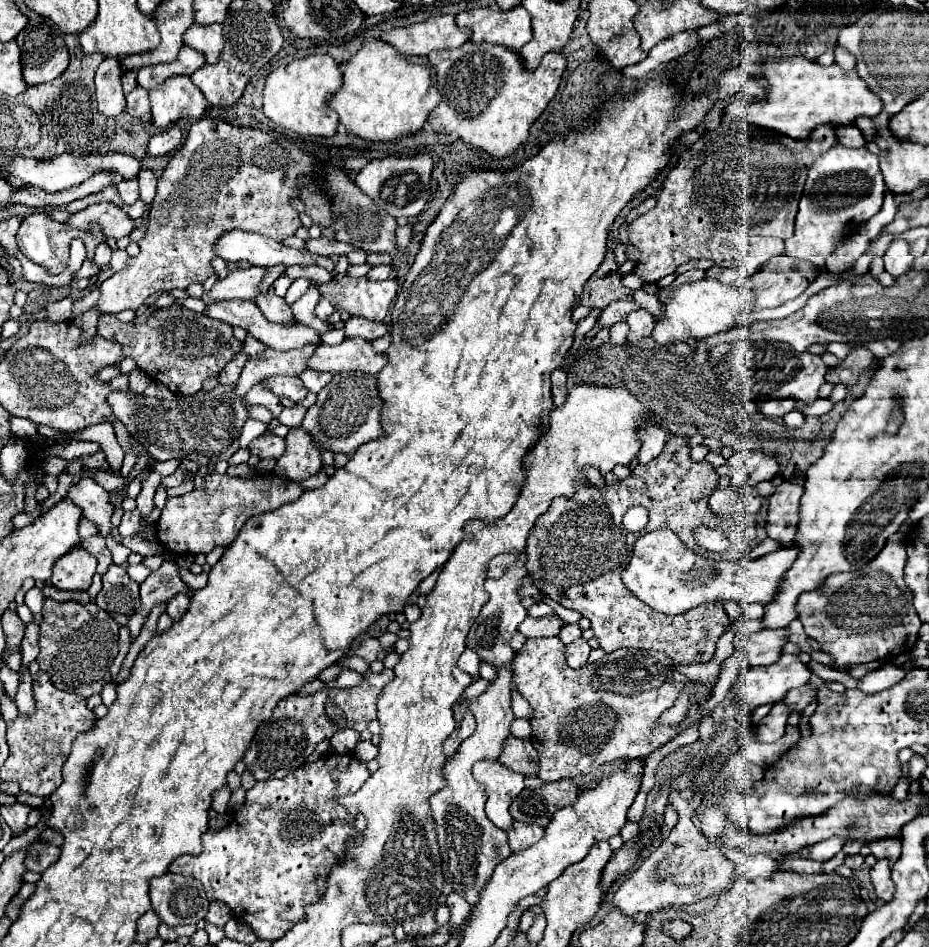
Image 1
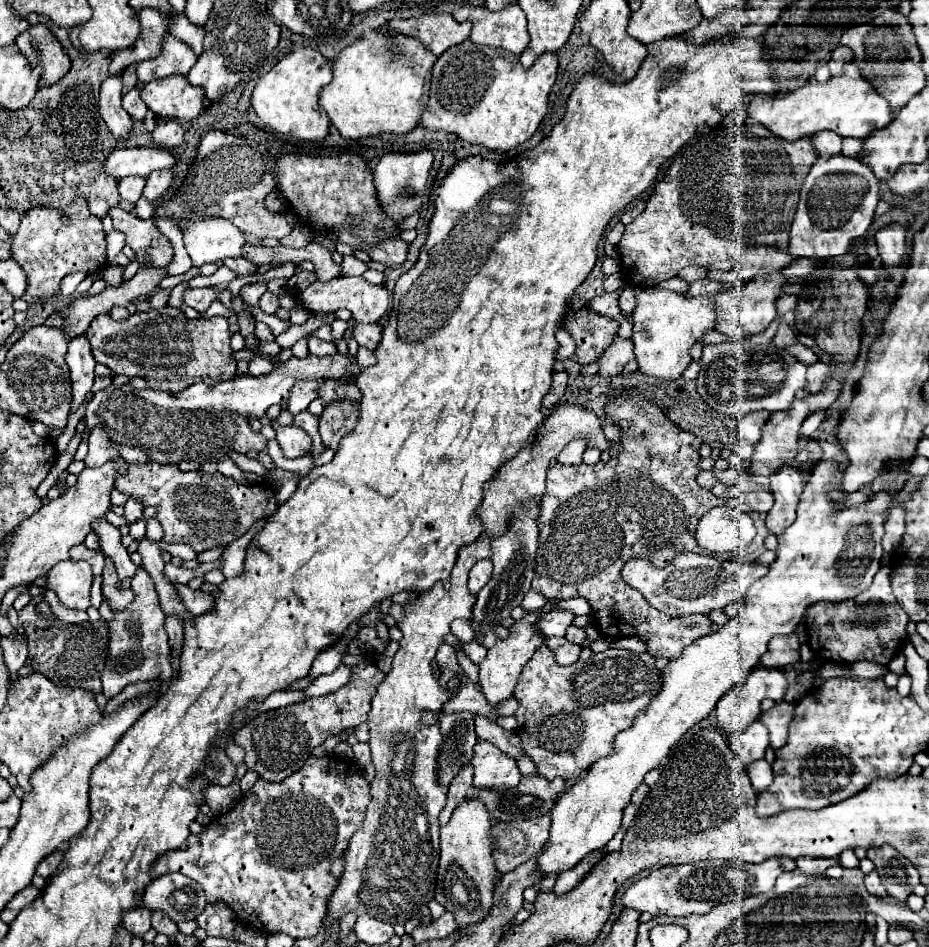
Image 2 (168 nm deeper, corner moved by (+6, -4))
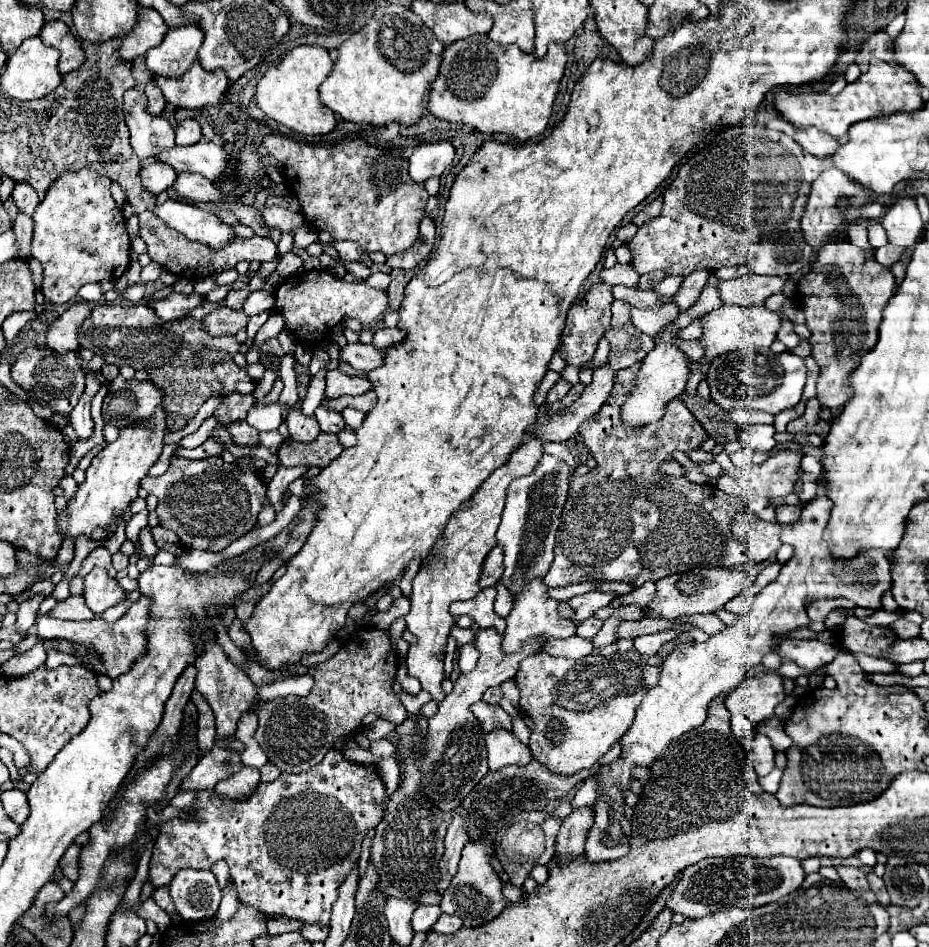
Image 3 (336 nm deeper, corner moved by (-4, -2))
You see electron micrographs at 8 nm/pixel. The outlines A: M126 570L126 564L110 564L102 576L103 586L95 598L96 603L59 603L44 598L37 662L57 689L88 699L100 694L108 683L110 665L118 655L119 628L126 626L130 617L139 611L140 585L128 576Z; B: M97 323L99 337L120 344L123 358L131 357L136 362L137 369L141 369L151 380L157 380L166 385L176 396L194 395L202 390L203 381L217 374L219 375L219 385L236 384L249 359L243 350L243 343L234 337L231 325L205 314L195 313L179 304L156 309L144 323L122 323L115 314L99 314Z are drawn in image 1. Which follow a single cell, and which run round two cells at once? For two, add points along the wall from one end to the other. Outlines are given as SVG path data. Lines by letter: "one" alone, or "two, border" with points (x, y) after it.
A: two, border (95, 604), (101, 607), (119, 627)
B: two, border (242, 349), (229, 361), (217, 373)

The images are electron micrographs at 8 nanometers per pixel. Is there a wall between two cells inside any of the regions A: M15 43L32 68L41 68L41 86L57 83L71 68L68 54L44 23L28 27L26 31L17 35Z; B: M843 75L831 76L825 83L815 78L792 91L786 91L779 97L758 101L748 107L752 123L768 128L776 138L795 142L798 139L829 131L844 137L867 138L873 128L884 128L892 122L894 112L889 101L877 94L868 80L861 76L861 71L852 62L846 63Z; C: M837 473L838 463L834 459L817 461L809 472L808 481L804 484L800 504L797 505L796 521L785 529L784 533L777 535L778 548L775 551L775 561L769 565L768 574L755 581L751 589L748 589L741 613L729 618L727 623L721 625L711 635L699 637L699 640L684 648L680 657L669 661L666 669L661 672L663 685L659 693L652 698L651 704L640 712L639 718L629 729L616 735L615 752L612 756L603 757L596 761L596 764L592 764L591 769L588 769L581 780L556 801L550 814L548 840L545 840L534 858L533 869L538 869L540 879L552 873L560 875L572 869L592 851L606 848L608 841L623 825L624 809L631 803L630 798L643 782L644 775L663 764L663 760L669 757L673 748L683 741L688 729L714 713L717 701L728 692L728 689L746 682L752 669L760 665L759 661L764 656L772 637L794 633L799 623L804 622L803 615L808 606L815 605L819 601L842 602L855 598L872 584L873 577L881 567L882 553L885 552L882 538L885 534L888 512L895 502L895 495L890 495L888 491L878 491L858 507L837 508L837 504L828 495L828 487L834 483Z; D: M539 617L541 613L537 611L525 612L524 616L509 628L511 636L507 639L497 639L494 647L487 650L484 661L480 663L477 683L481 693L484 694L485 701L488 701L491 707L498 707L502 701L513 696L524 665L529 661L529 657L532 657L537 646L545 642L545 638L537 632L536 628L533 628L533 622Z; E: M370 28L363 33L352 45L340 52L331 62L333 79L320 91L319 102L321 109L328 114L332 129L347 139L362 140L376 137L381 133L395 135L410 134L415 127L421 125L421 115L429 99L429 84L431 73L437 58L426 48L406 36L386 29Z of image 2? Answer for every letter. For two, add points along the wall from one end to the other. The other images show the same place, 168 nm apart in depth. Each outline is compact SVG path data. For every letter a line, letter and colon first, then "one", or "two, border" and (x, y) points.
A: one
B: one
C: one
D: one
E: one

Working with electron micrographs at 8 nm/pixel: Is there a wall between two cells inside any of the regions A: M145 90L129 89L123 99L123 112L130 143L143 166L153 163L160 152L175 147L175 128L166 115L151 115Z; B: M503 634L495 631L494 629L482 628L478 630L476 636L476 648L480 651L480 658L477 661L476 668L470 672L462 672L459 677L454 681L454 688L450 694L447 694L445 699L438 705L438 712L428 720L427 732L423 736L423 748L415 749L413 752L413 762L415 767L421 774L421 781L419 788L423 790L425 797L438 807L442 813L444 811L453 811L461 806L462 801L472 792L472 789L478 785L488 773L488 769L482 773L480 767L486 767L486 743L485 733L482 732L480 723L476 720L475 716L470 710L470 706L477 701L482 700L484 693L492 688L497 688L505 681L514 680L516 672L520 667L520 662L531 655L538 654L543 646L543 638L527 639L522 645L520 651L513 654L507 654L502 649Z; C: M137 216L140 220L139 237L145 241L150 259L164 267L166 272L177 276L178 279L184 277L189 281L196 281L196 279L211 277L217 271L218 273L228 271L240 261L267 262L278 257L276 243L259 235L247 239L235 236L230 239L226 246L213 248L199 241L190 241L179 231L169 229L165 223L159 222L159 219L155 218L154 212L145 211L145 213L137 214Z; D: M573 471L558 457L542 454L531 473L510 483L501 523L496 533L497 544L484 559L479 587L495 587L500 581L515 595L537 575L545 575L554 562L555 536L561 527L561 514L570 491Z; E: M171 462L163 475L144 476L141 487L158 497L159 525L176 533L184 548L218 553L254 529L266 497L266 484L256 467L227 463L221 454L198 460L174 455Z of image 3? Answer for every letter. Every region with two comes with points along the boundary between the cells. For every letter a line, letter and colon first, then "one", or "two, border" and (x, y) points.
A: one
B: one
C: one
D: two, border (497, 544), (503, 551), (501, 580)
E: one

